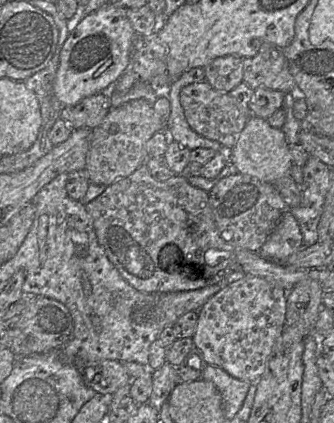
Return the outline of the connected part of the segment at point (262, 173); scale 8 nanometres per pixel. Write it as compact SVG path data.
M254 115L248 118L236 144L228 153L229 162L235 165L239 173L270 184L282 177L290 176L293 166L289 145L281 128L273 128L266 119Z

